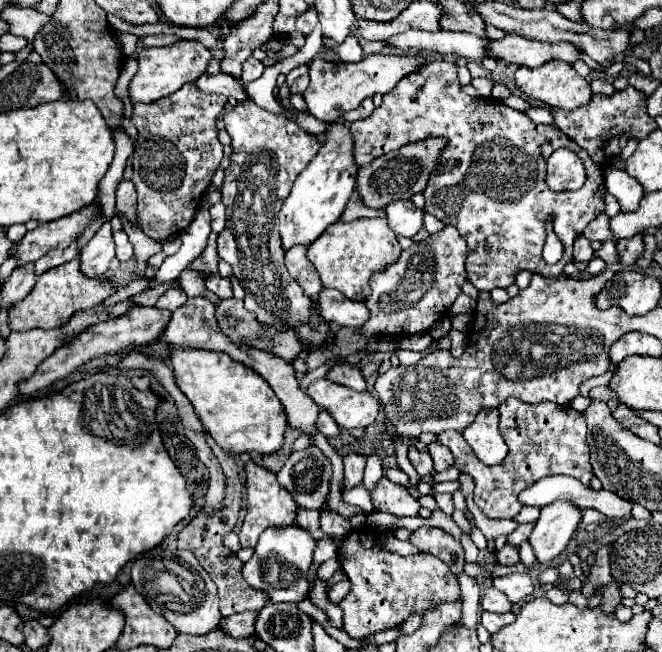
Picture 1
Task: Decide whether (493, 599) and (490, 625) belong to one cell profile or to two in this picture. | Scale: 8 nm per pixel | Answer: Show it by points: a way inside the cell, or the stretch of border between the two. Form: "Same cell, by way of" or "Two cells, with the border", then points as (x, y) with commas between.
Two cells, with the border (480, 611), (488, 611), (495, 613), (511, 612)

